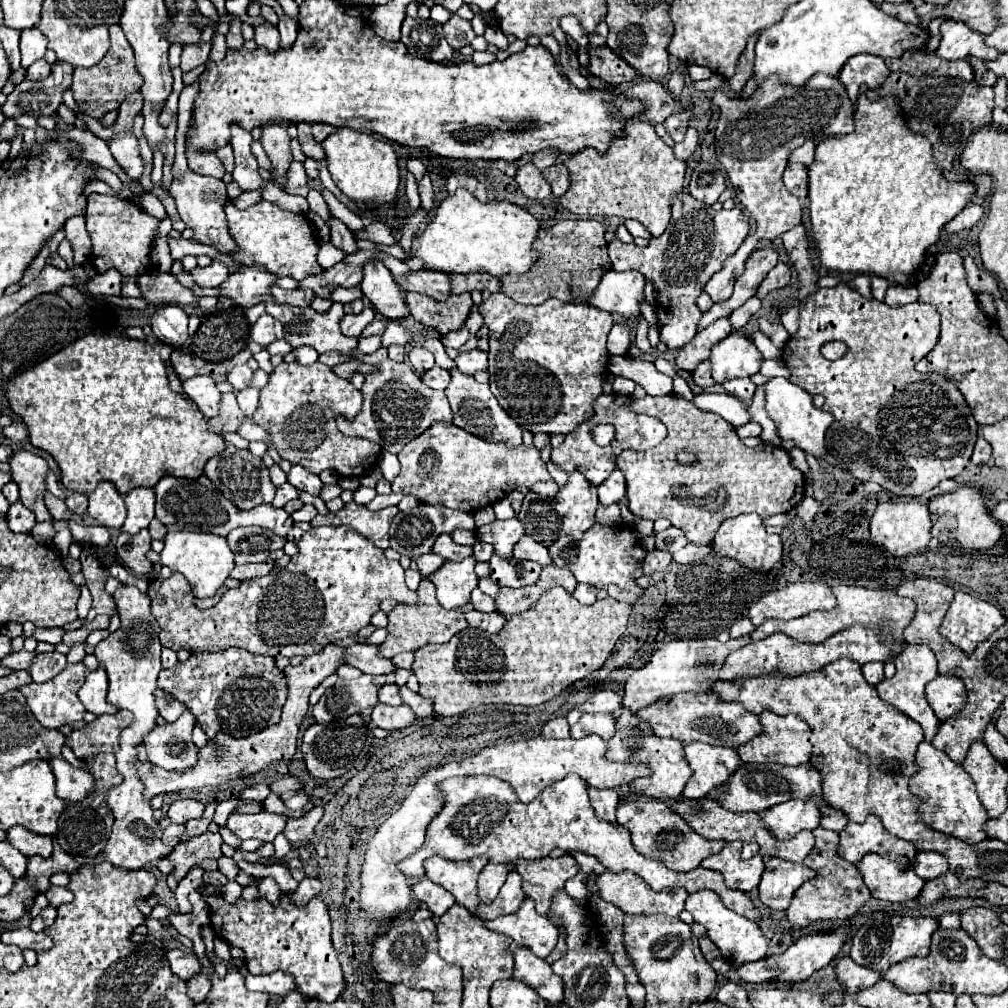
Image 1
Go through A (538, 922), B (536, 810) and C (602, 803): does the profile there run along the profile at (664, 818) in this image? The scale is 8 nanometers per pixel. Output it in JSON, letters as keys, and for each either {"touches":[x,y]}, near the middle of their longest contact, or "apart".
{"A":"apart","B":{"touches":[649,857]},"C":{"touches":[615,812]}}

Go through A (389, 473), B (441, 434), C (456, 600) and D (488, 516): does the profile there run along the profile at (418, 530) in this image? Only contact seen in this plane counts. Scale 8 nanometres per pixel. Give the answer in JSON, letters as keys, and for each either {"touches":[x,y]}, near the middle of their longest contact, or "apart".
{"A":"apart","B":{"touches":[447,507]},"C":"apart","D":{"touches":[473,521]}}

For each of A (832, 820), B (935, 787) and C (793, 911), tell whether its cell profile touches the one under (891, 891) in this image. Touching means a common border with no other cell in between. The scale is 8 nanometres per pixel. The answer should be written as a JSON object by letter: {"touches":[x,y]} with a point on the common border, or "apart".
{"A":"apart","B":"apart","C":{"touches":[864,881]}}

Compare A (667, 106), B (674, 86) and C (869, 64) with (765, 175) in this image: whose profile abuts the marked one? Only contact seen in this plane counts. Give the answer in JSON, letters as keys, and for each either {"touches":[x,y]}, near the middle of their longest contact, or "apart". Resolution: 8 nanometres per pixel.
{"A":"apart","B":"apart","C":{"touches":[845,90]}}

